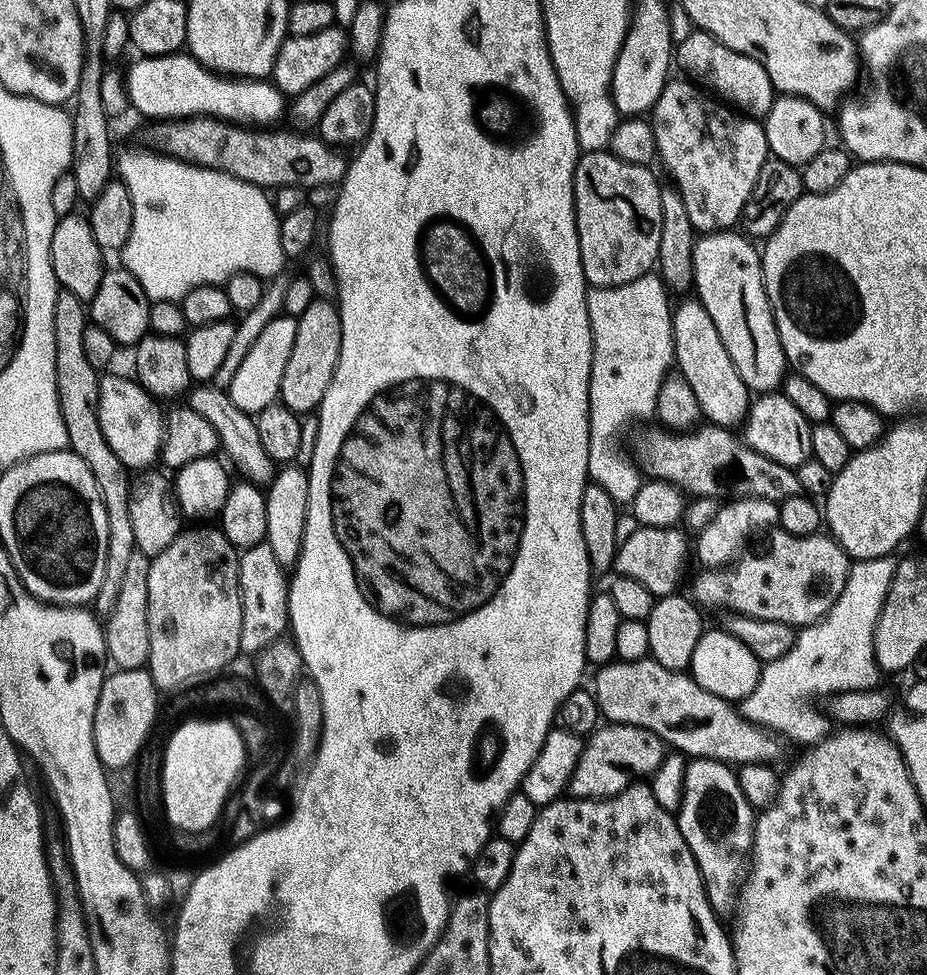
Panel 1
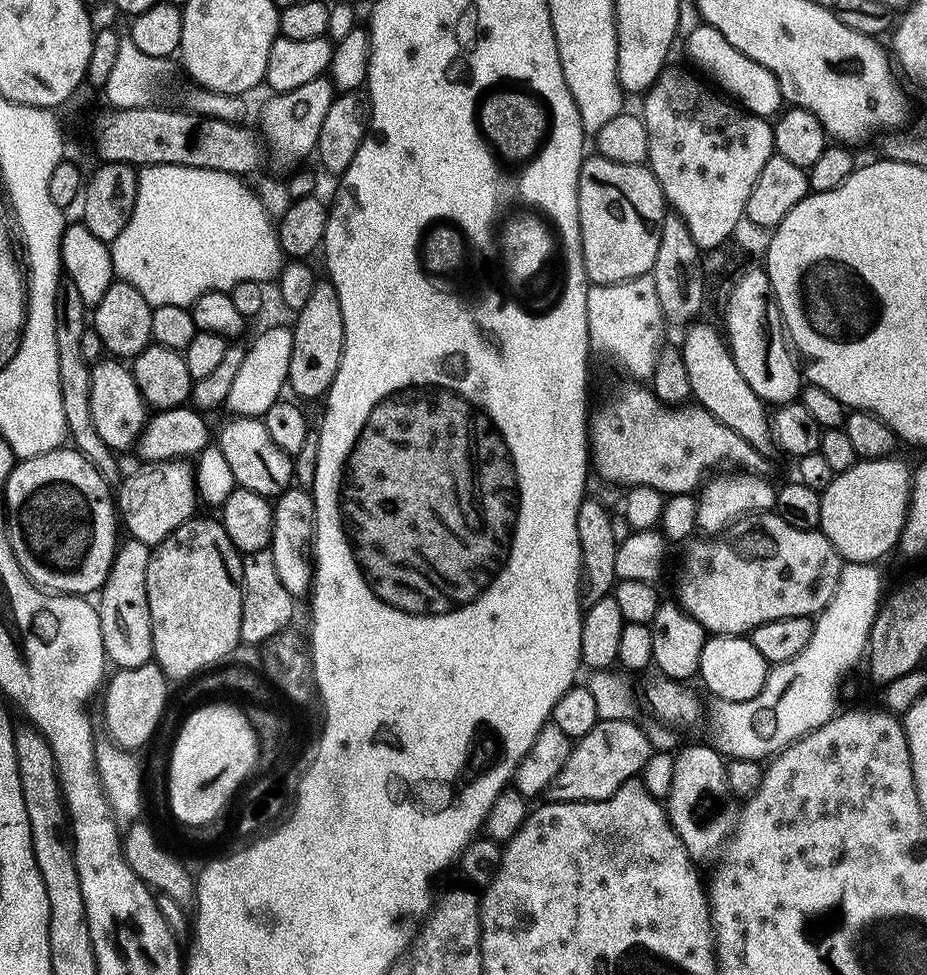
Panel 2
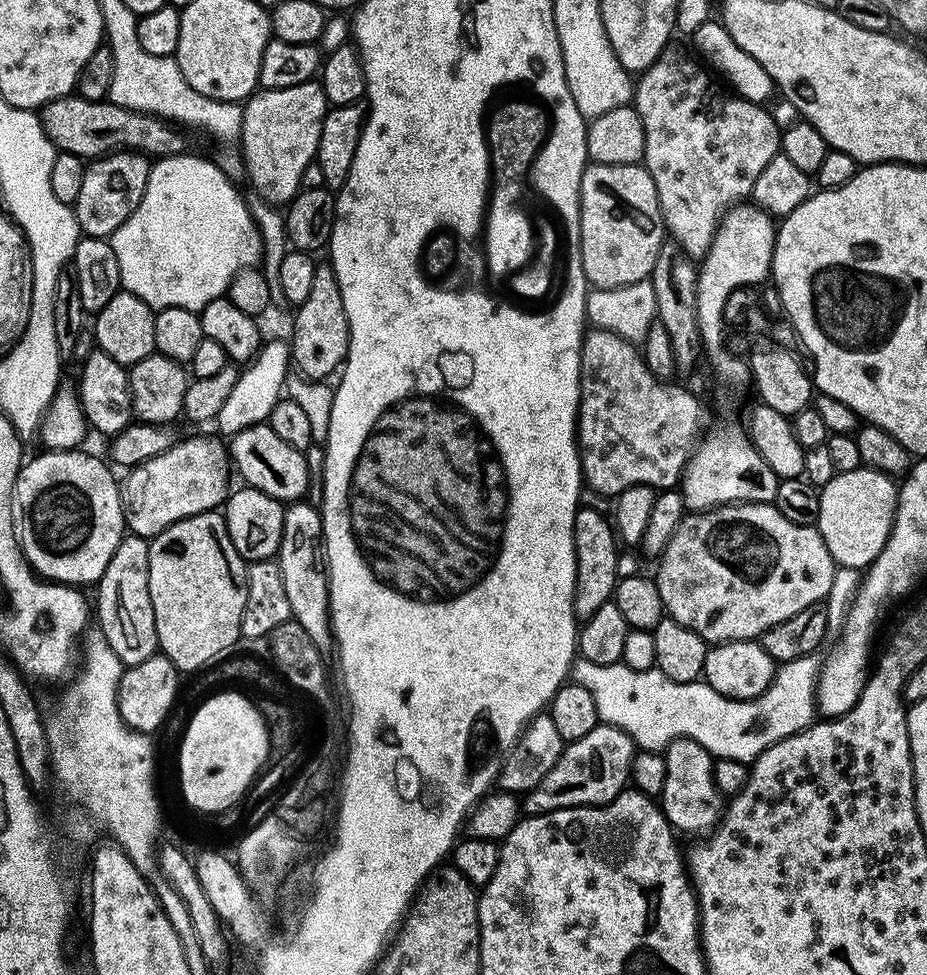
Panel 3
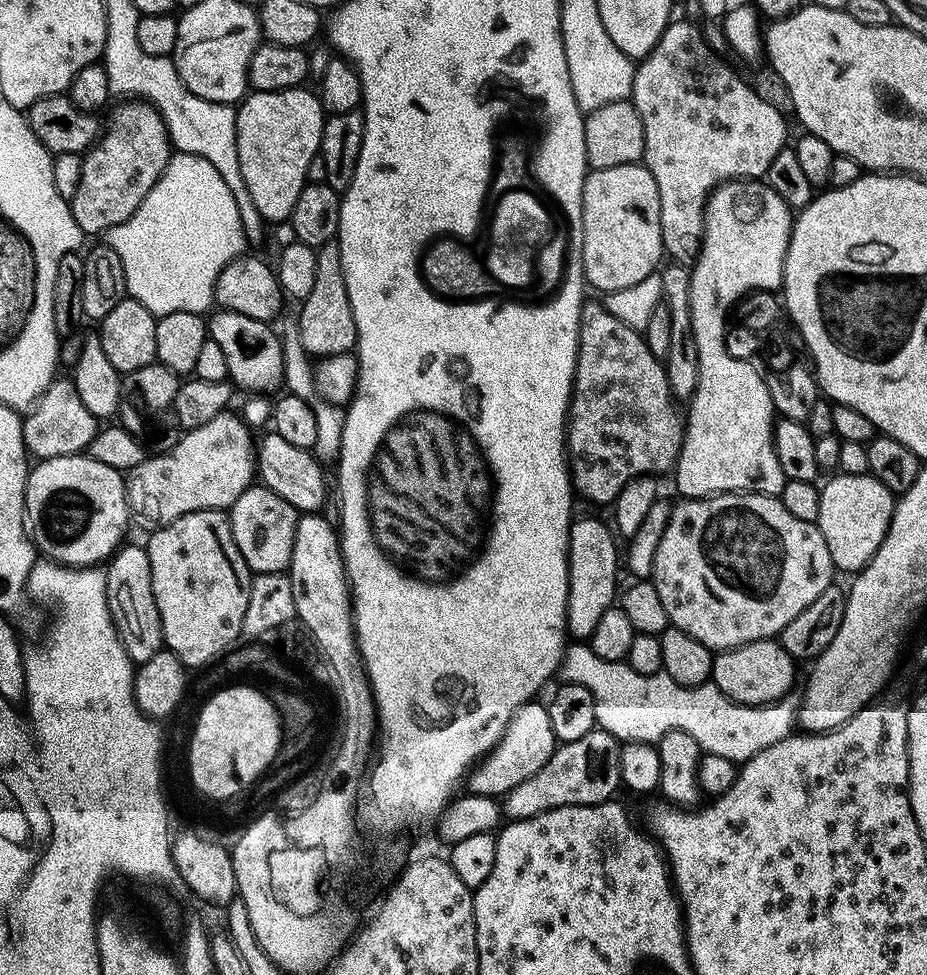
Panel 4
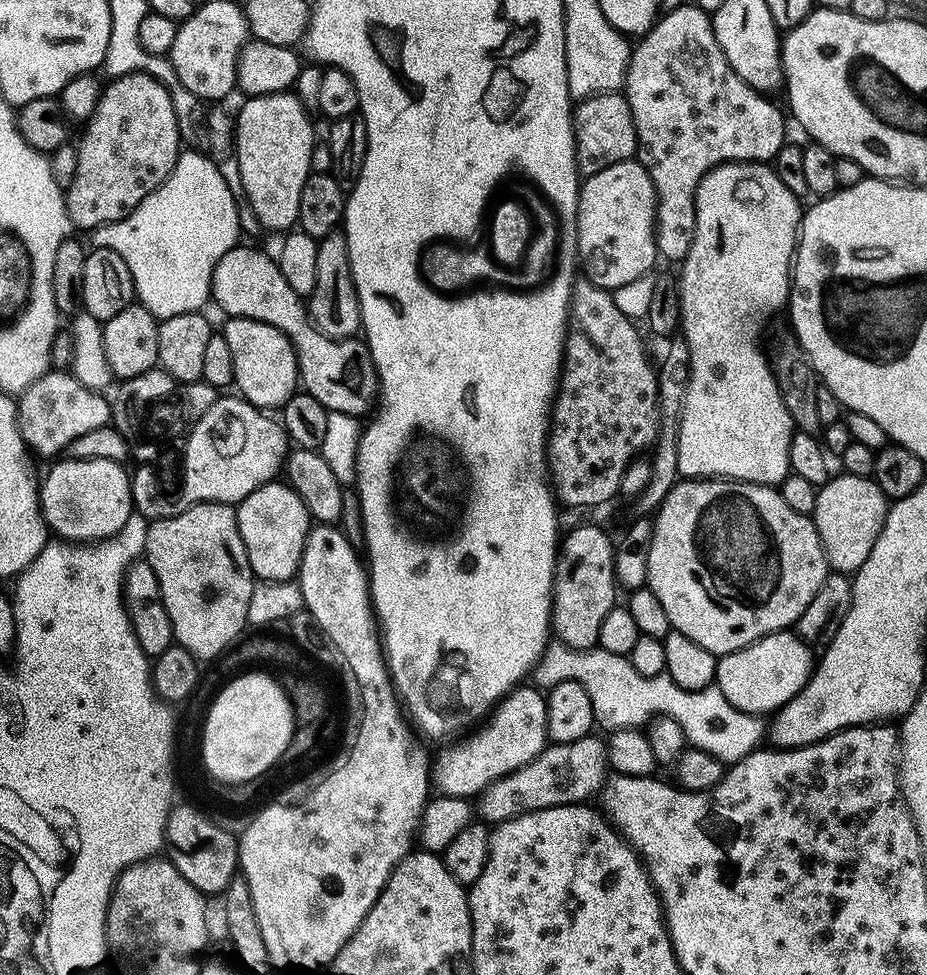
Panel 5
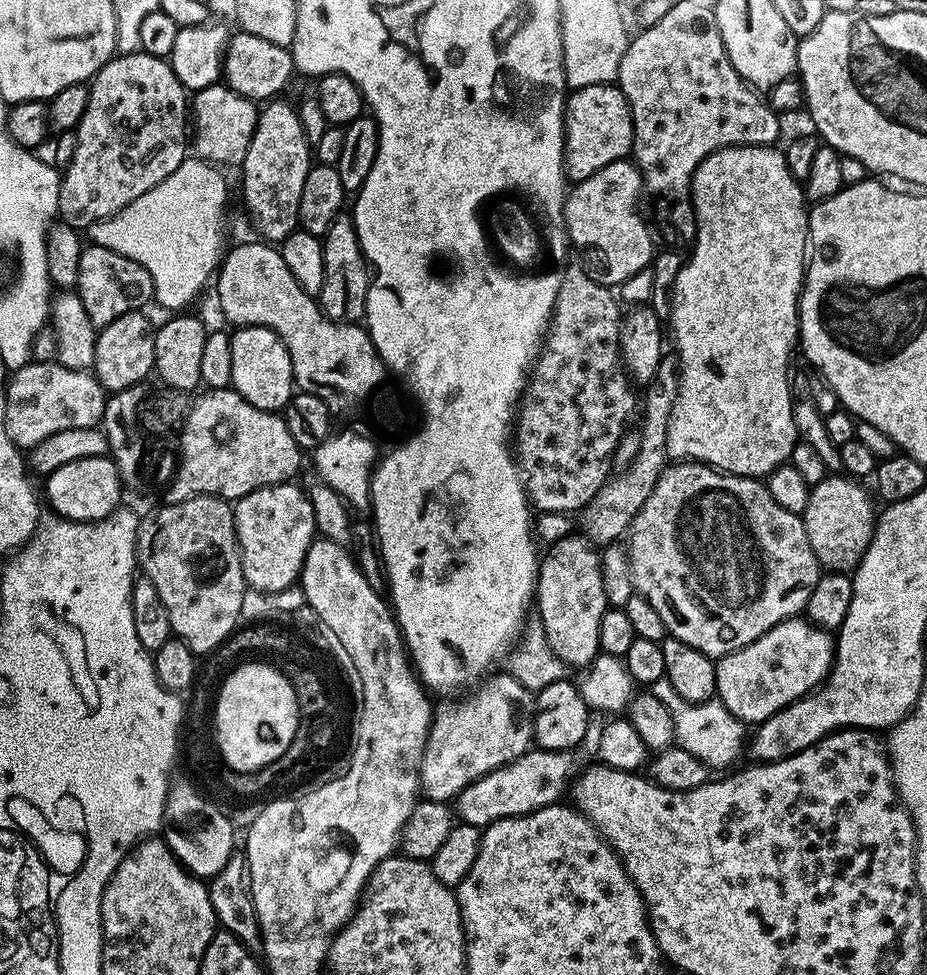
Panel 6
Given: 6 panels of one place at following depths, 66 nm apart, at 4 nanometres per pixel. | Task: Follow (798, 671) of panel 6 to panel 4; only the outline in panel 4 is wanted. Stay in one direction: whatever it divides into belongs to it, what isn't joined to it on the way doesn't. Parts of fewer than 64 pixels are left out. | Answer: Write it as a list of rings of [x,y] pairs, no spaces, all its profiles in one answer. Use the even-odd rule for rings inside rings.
[[[775,639],[755,640],[741,648],[721,651],[712,662],[711,683],[737,704],[771,704],[787,697],[796,680],[797,661]]]

